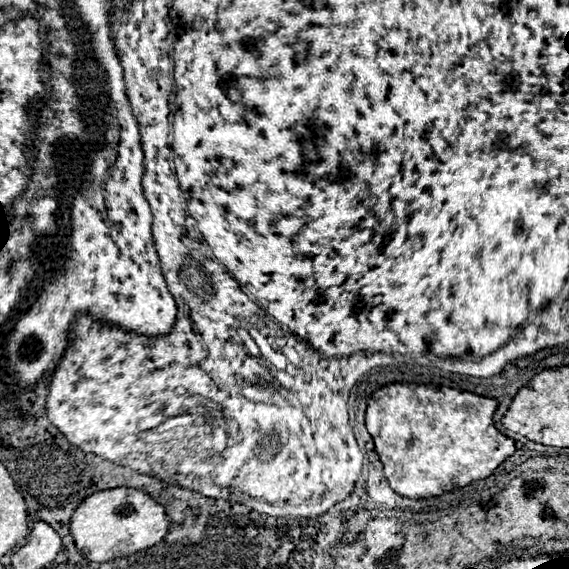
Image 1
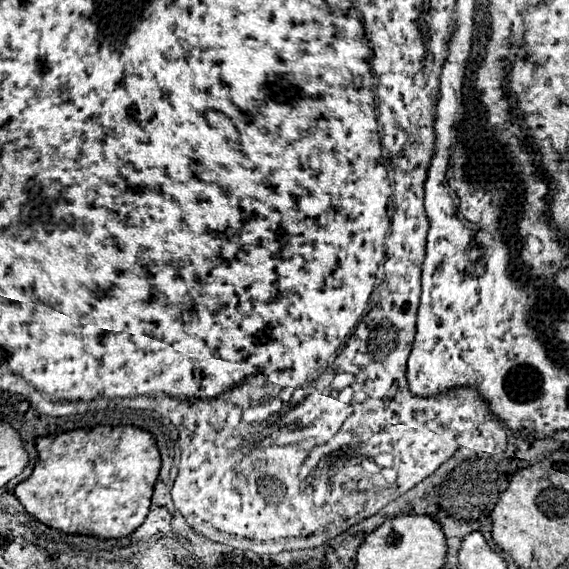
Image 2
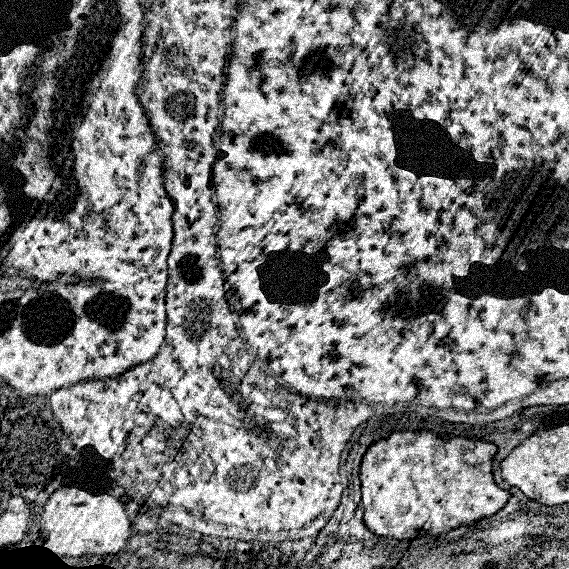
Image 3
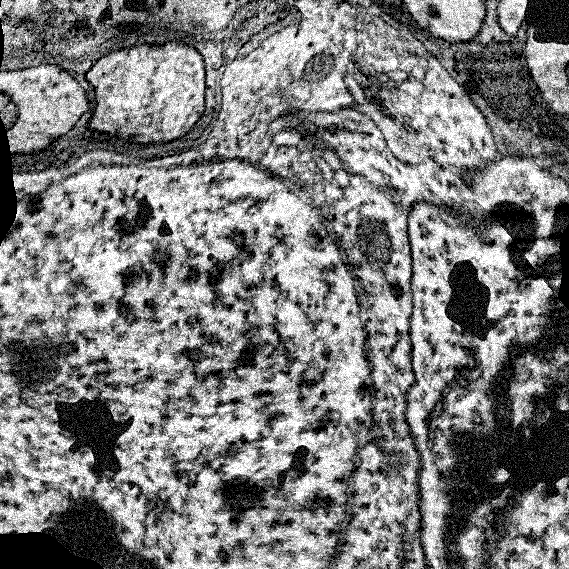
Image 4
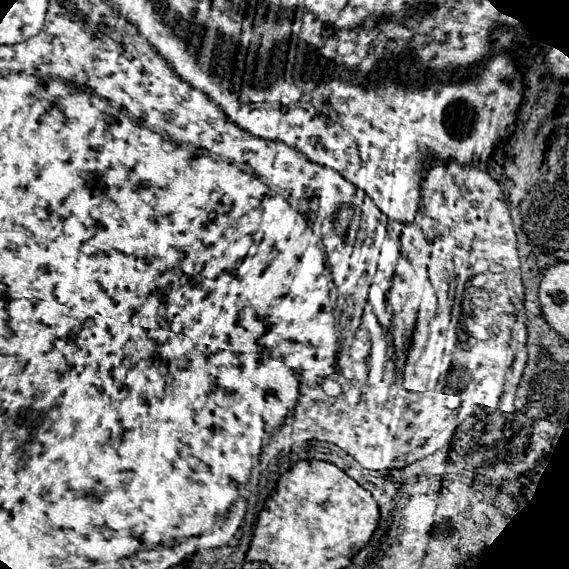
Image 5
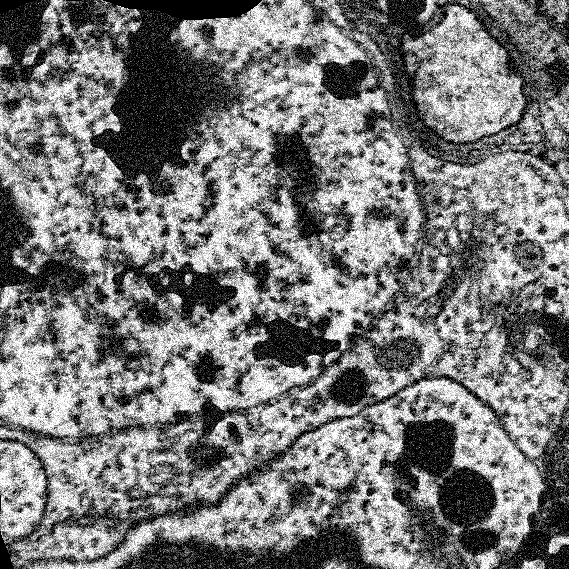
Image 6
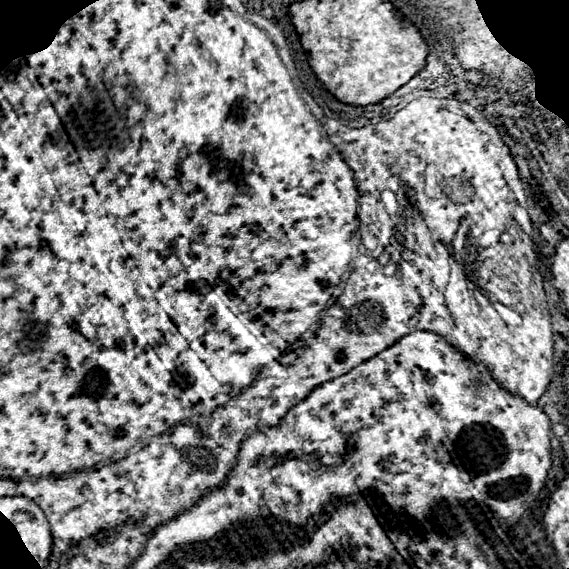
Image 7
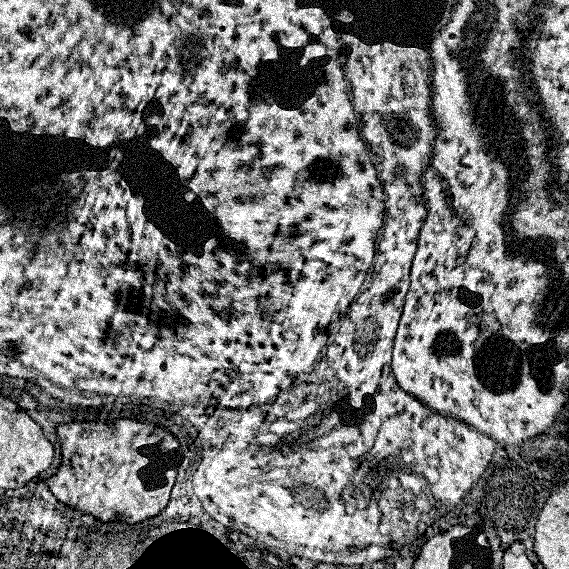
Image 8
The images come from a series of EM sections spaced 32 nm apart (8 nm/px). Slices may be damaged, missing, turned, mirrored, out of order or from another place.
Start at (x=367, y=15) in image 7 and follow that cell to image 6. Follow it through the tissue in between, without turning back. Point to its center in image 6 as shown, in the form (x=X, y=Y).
(x=465, y=86)

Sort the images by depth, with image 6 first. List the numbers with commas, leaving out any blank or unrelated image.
6, 3, 8, 7, 4, 2, 5, 1

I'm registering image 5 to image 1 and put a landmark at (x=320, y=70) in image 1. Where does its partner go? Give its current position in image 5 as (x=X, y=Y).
(x=101, y=245)

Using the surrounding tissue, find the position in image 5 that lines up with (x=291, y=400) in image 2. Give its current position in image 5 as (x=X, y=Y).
(x=384, y=327)

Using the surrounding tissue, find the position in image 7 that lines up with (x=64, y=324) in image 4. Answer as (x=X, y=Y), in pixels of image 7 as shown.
(x=143, y=118)

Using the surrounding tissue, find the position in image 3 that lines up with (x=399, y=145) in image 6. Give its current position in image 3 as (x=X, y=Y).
(x=383, y=398)

